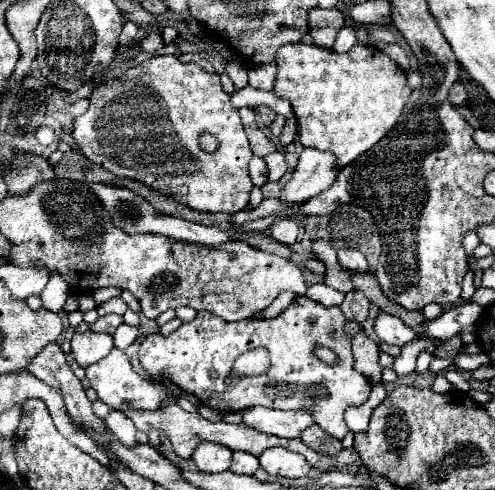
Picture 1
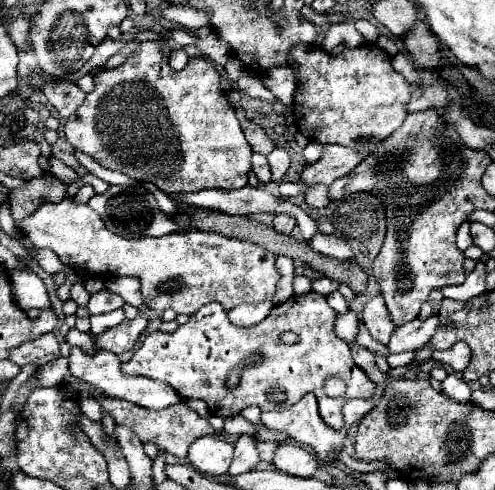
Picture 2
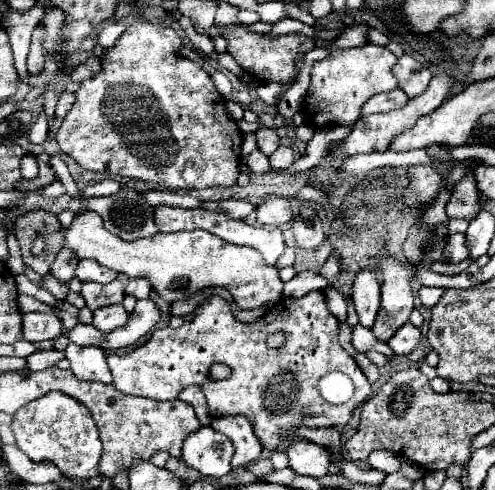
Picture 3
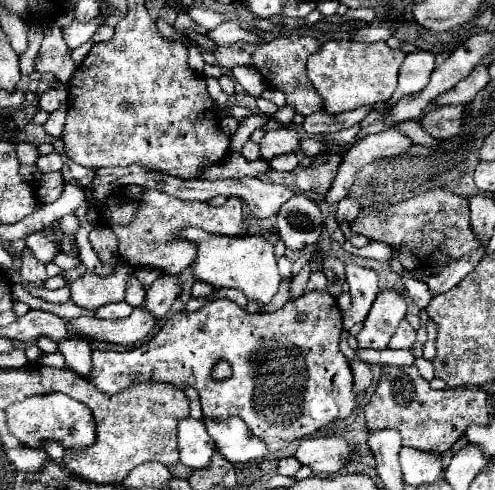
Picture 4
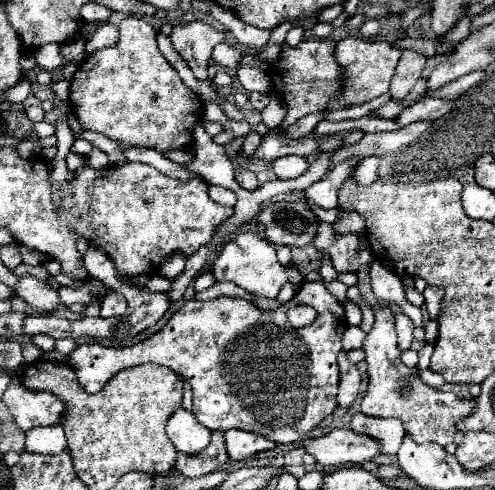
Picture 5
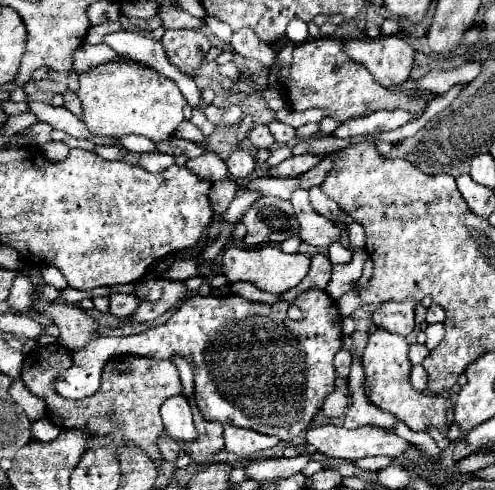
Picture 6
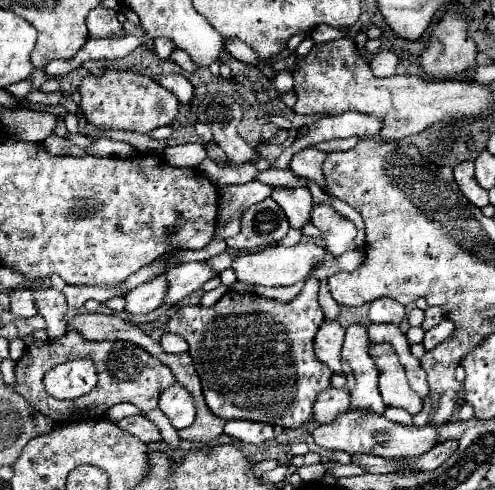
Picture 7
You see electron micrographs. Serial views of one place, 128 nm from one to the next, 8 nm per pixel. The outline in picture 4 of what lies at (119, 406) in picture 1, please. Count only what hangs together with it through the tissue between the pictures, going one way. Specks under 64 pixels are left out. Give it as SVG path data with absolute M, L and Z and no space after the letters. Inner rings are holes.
M62 340L58 342L58 350L64 354L66 364L70 370L74 370L80 376L88 376L90 372L90 354L92 348L86 340Z

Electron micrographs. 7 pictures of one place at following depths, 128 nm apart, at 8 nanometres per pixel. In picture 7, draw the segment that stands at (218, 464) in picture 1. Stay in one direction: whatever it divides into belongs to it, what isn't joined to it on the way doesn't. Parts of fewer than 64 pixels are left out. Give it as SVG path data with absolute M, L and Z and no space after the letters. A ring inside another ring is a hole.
M174 382L170 388L166 388L160 394L160 406L158 408L170 418L170 424L176 430L188 428L194 422L192 396L188 396L186 388L180 382Z

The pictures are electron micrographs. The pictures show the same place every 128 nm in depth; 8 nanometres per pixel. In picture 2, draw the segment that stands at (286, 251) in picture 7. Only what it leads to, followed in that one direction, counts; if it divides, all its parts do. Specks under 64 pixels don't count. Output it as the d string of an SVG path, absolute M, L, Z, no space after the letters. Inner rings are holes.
M64 198L60 204L42 204L32 216L20 222L20 228L36 248L54 250L56 256L70 266L86 268L98 276L138 276L144 304L156 312L172 308L178 314L190 316L200 306L214 300L220 302L224 310L242 302L272 300L280 278L274 268L272 252L252 242L204 230L126 240L108 232L102 218L88 204L72 204L72 198Z

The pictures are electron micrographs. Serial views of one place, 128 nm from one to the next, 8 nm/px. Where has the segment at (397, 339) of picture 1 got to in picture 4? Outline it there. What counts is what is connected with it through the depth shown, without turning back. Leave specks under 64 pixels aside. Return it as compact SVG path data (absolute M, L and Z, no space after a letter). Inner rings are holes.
M346 262L346 280L350 284L352 294L352 308L342 312L344 316L344 330L350 330L356 322L362 322L370 312L370 306L378 294L378 276L370 268L362 268L356 262Z

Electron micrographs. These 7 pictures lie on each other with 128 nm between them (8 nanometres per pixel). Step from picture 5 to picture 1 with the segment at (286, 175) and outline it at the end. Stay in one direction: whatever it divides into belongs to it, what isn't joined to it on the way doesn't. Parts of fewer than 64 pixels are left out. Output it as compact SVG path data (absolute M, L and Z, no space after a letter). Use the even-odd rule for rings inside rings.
M276 150L276 152L268 154L264 160L266 160L266 166L268 166L268 180L270 182L278 182L286 174L286 170L288 170L284 154Z

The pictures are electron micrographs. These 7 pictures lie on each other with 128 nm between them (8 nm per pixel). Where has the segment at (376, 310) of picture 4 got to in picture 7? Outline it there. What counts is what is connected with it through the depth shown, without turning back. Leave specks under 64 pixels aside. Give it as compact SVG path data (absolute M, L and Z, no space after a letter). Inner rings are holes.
M388 342L372 344L370 354L374 356L374 362L380 370L380 394L388 406L400 406L406 408L410 414L420 412L422 398L410 388L404 366L400 364L396 350Z

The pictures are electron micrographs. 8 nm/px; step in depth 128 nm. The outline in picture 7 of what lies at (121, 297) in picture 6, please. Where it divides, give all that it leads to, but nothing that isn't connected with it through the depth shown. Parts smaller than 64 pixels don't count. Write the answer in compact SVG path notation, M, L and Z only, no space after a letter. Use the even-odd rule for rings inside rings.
M160 274L126 294L126 310L132 314L148 314L164 304L168 292L166 274Z

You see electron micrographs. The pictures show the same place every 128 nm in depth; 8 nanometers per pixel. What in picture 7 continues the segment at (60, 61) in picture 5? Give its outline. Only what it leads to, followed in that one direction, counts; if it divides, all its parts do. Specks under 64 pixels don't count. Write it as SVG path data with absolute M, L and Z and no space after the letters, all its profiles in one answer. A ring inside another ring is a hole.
M164 74L158 78L158 82L166 88L166 90L172 90L176 94L176 98L184 104L188 104L194 96L194 86L190 84L190 80L186 80L184 76L180 74Z

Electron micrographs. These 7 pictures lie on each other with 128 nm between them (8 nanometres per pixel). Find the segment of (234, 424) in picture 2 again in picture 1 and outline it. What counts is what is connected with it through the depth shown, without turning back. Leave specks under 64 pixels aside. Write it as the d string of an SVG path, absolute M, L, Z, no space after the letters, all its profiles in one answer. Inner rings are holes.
M254 406L244 410L244 424L250 428L256 428L258 432L280 436L280 438L300 438L300 434L314 426L312 422L312 412L304 410L272 410L264 406Z

